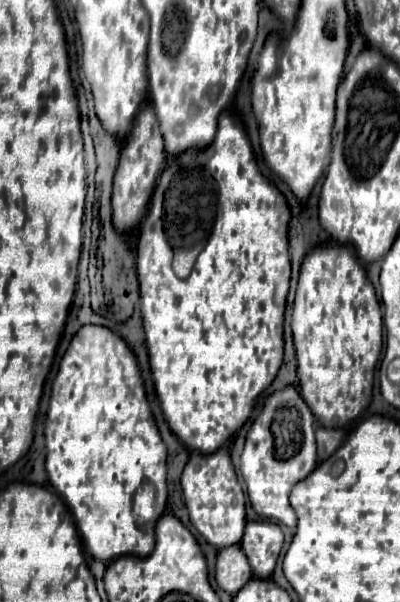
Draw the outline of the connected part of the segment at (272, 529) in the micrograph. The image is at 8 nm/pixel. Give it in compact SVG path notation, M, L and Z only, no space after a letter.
M268 521L246 523L240 545L250 561L254 577L260 579L272 577L276 559L282 551L282 543L284 543L284 533L276 523L268 523Z

